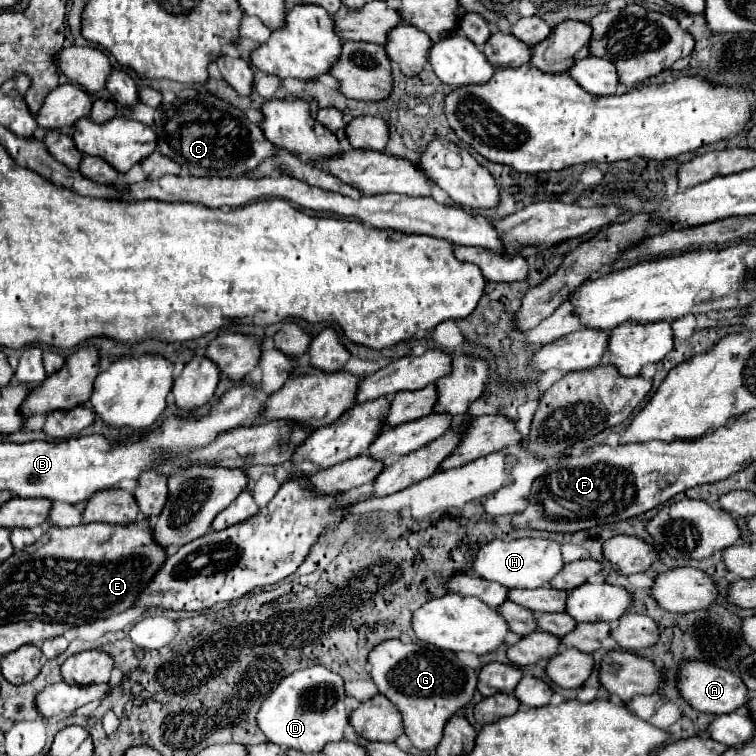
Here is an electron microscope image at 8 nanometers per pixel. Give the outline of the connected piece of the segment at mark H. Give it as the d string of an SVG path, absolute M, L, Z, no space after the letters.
M494 539L480 547L476 559L472 561L472 571L480 579L496 581L508 589L536 589L550 583L550 579L562 569L562 553L560 545L550 539L512 539L502 541Z

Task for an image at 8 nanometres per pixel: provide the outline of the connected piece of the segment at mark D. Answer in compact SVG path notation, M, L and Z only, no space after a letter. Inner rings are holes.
M316 665L310 669L296 671L284 677L278 687L262 701L260 711L256 715L260 731L266 735L270 743L280 745L282 749L296 749L302 753L318 753L326 743L344 739L344 729L348 725L348 707L344 705L344 681L336 673ZM324 687L324 705L322 709L310 709L304 705L304 697L316 693Z

